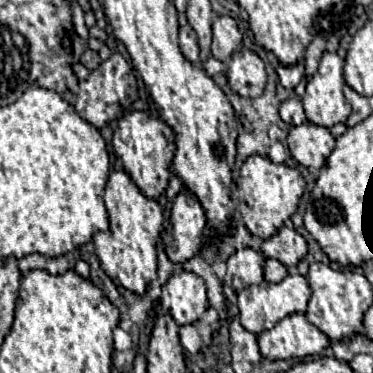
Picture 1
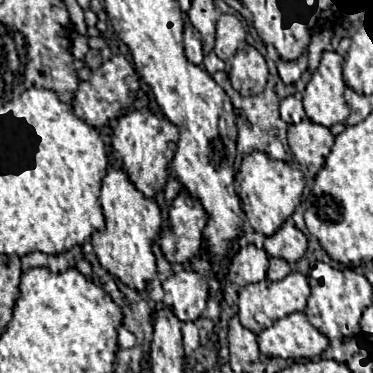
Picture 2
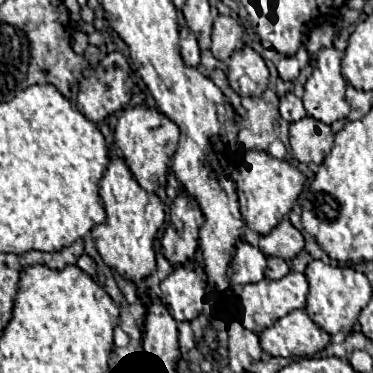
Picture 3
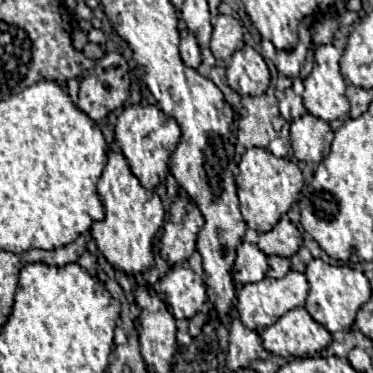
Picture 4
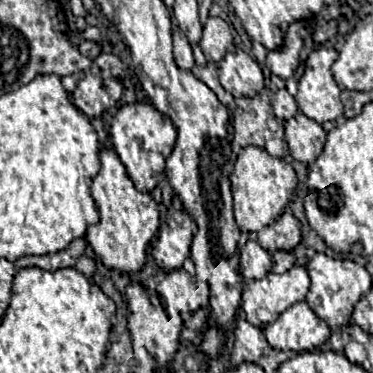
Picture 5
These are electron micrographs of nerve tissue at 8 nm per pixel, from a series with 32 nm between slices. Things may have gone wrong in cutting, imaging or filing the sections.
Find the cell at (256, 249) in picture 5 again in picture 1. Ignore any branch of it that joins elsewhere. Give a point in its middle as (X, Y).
(245, 267)

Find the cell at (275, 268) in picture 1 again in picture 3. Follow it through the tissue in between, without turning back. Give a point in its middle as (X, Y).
(278, 268)

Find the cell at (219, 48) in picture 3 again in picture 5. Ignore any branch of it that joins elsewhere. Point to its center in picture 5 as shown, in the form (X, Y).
(217, 38)

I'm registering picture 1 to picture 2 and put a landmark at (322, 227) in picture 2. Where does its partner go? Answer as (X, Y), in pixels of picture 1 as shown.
(321, 228)

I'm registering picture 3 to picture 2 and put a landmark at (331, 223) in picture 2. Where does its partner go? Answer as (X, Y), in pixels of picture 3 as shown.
(330, 224)

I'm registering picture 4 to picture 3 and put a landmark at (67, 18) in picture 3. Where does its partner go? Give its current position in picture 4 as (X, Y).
(67, 18)

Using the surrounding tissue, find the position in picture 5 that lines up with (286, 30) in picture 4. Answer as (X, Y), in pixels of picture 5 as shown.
(277, 35)

